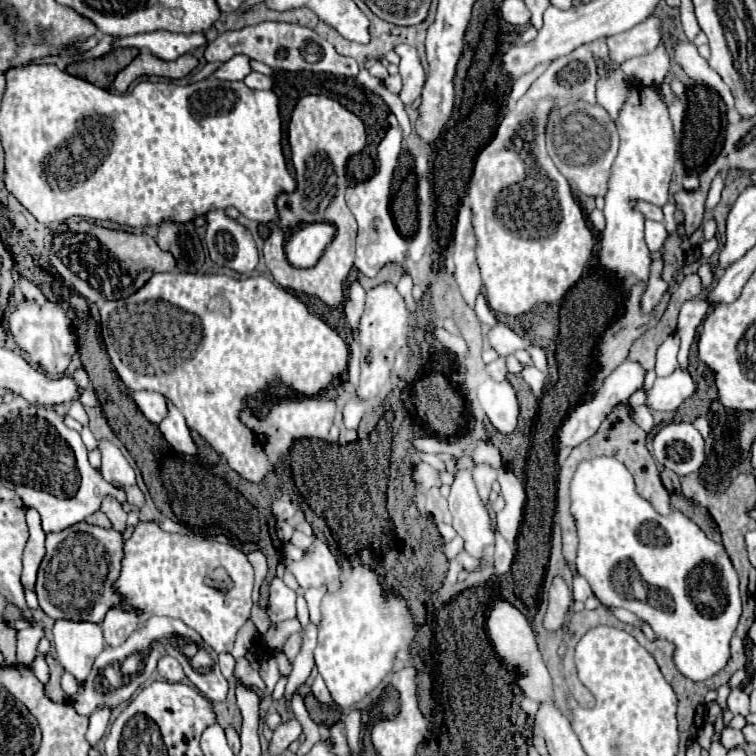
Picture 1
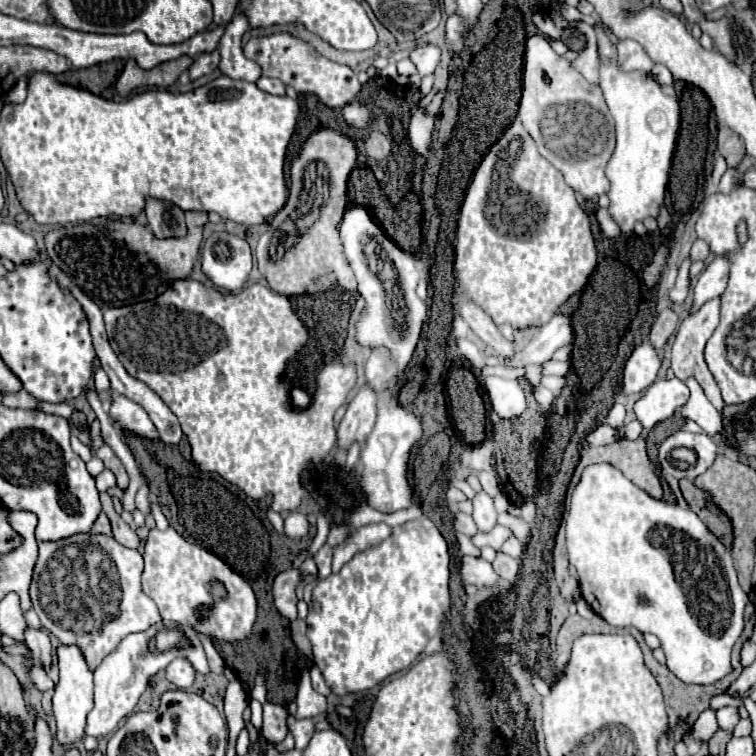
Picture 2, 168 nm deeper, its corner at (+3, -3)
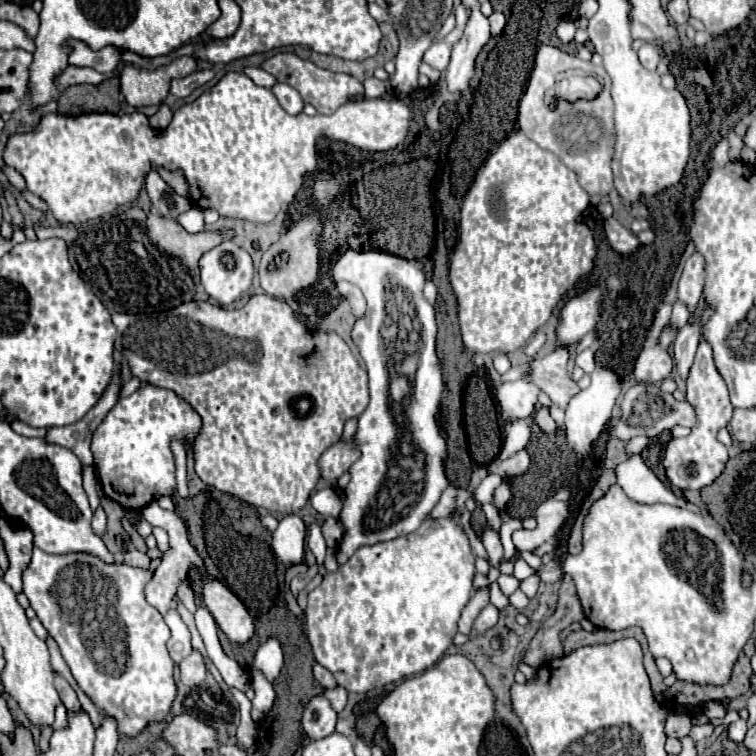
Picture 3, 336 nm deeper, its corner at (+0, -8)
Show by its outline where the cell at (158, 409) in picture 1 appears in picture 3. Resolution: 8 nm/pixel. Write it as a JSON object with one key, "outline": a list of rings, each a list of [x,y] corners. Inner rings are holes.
{"outline":[[[144,384],[132,396],[120,398],[92,438],[94,466],[104,494],[128,510],[142,508],[158,496],[176,494],[170,440],[178,436],[187,451],[185,440],[193,440],[198,428],[200,416],[171,390]]]}

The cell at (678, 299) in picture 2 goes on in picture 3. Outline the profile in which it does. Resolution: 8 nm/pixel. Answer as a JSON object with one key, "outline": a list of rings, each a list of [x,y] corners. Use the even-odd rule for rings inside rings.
{"outline":[[[666,322],[664,330],[658,336],[658,342],[652,346],[644,346],[638,354],[636,366],[634,366],[634,378],[636,382],[646,384],[660,384],[664,378],[670,376],[674,360],[670,356],[670,344],[676,338],[676,328],[672,322]]]}

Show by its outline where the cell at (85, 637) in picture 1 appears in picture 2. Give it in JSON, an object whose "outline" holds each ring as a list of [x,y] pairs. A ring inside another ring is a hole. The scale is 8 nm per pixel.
{"outline":[[[59,645],[57,655],[59,655],[59,685],[55,687],[55,695],[53,695],[53,717],[57,723],[55,739],[63,747],[73,747],[83,739],[87,713],[93,707],[93,673],[89,671],[87,661],[77,647]]]}

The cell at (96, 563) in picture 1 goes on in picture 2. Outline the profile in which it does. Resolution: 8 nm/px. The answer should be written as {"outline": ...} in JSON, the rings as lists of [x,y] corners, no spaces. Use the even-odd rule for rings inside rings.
{"outline":[[[89,533],[89,539],[75,535],[55,543],[39,543],[29,595],[43,627],[63,645],[79,647],[89,669],[95,671],[121,639],[161,621],[155,601],[141,589],[141,573],[139,551],[127,549],[107,535]]]}

